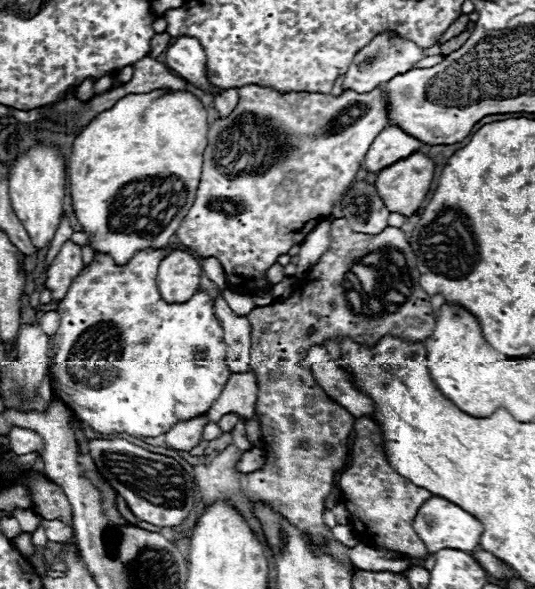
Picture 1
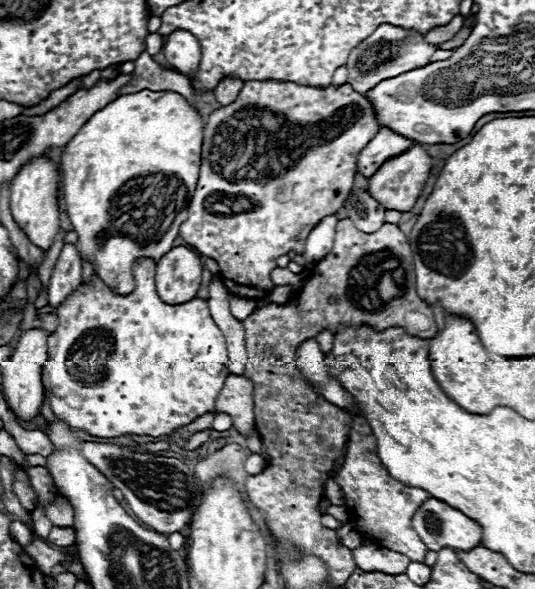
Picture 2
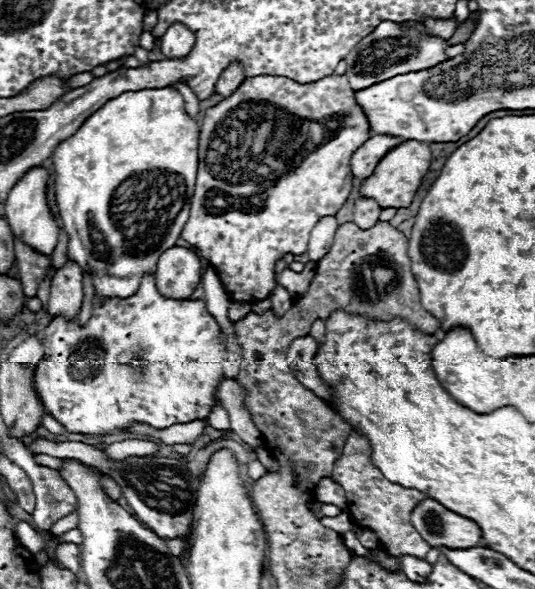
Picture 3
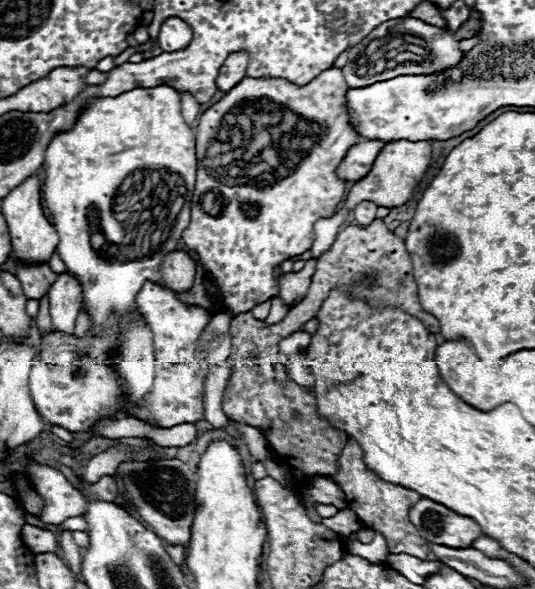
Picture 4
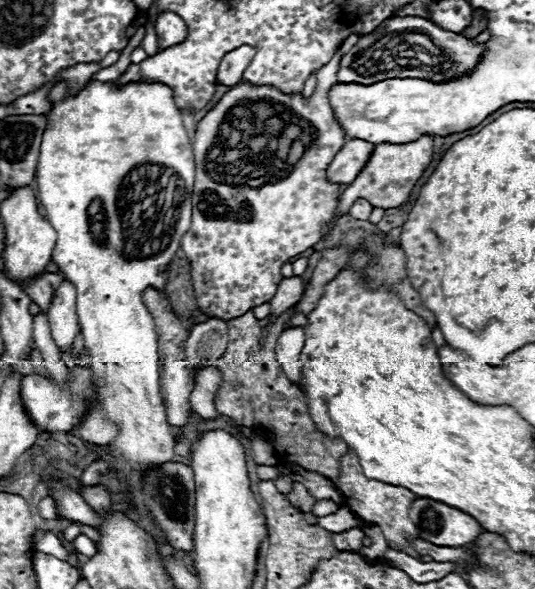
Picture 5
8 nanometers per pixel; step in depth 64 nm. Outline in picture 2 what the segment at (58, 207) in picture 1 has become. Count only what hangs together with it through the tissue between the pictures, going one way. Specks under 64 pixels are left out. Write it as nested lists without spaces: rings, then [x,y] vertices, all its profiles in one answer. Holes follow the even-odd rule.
[[[46,156],[28,162],[10,184],[10,214],[18,228],[34,242],[34,246],[48,250],[60,232],[60,212],[58,212],[58,166]]]

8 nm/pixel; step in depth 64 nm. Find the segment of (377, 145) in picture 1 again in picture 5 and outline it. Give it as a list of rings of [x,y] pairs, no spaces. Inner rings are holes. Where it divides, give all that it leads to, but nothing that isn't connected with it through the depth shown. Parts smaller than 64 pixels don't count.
[[[350,138],[344,142],[342,150],[334,156],[330,166],[326,168],[328,182],[334,184],[350,184],[358,172],[364,168],[374,144],[358,138]]]

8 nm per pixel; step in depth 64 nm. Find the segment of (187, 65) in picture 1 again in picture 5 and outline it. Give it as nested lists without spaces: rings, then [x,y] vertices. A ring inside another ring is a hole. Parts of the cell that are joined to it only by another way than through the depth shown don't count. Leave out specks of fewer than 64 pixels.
[[[160,12],[160,16],[156,18],[156,34],[160,48],[168,48],[182,42],[186,38],[186,32],[186,24],[174,12]]]

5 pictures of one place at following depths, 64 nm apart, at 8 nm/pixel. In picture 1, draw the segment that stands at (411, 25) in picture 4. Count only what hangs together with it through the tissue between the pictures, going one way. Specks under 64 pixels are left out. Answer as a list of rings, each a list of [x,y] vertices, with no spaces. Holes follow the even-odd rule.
[[[378,34],[372,38],[372,42],[368,46],[364,46],[362,50],[358,50],[358,54],[354,56],[346,78],[344,78],[344,88],[350,88],[358,94],[366,94],[370,90],[374,90],[376,86],[380,86],[382,82],[388,82],[390,78],[394,78],[394,74],[404,74],[406,70],[412,70],[420,60],[426,58],[426,52],[416,46],[414,42],[406,42],[402,38],[388,38],[388,34]]]

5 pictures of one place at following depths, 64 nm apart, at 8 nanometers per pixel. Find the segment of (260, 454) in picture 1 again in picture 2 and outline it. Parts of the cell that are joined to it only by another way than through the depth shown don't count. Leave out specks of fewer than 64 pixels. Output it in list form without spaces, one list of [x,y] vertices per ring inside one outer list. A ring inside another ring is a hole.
[[[250,454],[248,460],[246,460],[246,464],[244,464],[244,468],[246,468],[246,472],[248,472],[250,476],[260,474],[260,472],[264,470],[264,460],[262,460],[258,454]]]

